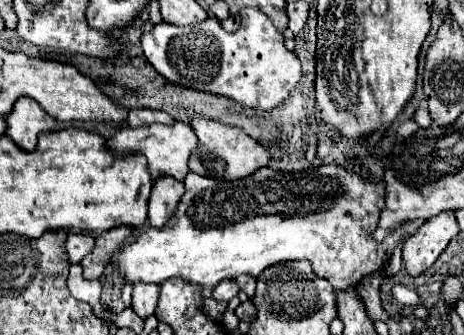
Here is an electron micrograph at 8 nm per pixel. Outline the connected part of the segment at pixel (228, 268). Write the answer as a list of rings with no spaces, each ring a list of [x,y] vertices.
[[[320,165],[296,173],[260,167],[250,177],[236,181],[216,181],[188,173],[184,185],[186,193],[176,215],[162,229],[150,227],[134,243],[122,247],[122,251],[112,257],[112,265],[120,269],[124,281],[164,283],[170,277],[182,277],[190,283],[212,289],[220,281],[236,279],[242,273],[258,277],[272,263],[306,259],[312,263],[314,275],[324,277],[338,291],[348,291],[350,287],[356,287],[362,277],[384,269],[404,237],[414,235],[422,225],[420,219],[414,223],[404,223],[382,243],[374,241],[372,233],[384,207],[384,181],[366,181],[342,165]]]

